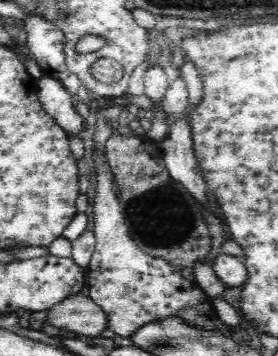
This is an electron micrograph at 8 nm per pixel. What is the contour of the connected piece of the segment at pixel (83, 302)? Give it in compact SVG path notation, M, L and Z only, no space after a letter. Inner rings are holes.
M80 293L70 295L64 301L53 305L48 310L46 323L61 331L94 337L108 327L108 316L92 298Z

